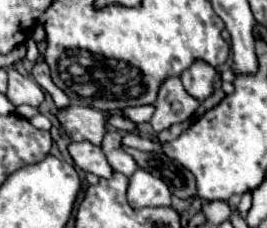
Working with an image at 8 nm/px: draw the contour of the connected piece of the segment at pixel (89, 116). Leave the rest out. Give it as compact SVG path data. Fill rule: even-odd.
M71 103L57 109L57 119L71 141L91 141L99 145L105 135L105 115L93 107Z

